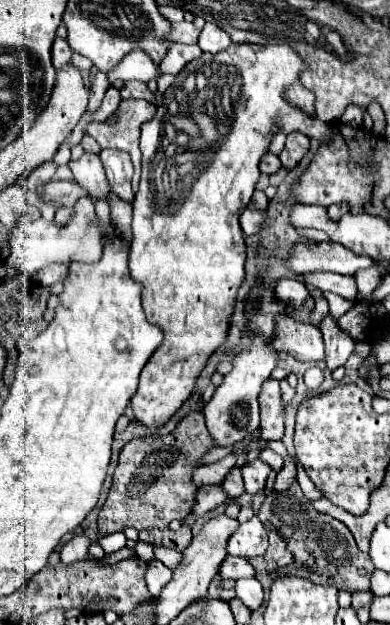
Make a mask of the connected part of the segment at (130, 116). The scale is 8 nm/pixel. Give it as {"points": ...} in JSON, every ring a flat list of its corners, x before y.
{"points":[[122,99,118,107,118,121,114,125,90,123,86,133,90,133,100,147,112,147,126,151,134,163,132,191,138,191,141,177,142,153,139,147,140,127,156,115,156,107,144,99]]}

